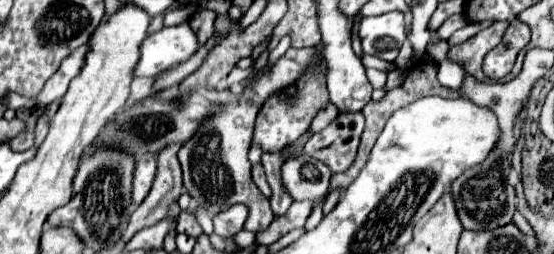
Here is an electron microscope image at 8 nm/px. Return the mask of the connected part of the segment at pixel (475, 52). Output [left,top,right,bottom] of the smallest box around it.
[449,21,509,81]

